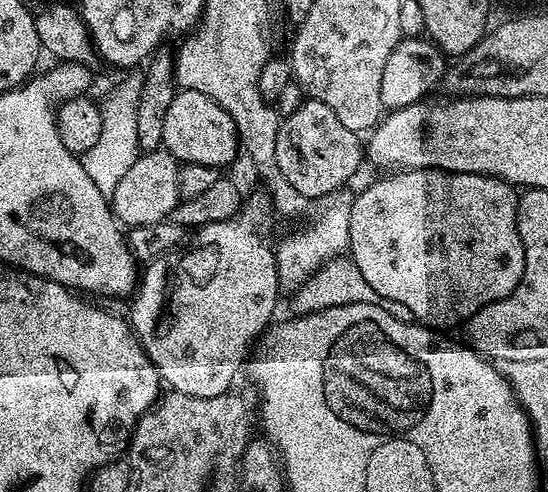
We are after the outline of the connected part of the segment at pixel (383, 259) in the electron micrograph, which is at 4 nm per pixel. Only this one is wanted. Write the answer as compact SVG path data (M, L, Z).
M405 169L392 172L392 174L392 177L383 177L380 181L373 182L368 189L361 190L357 195L354 194L351 202L351 214L349 215L349 243L351 244L351 248L349 256L354 261L357 271L361 271L361 276L365 278L365 283L369 283L369 287L373 287L373 291L377 291L377 295L381 295L385 299L393 299L393 303L401 303L401 307L408 309L416 322L428 327L434 327L439 331L446 330L446 325L455 325L458 321L459 324L466 322L467 318L472 317L477 311L481 311L481 307L508 297L517 287L517 283L523 280L523 272L525 271L525 247L521 243L521 235L517 231L516 190L508 185L506 181L501 180L500 177L488 177L485 173L446 173L443 169Z

